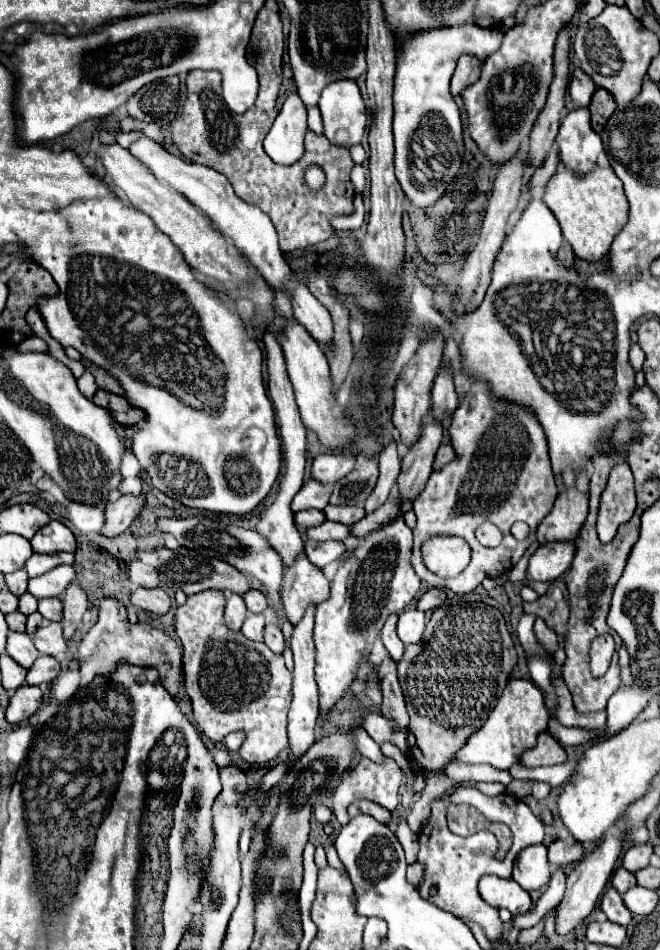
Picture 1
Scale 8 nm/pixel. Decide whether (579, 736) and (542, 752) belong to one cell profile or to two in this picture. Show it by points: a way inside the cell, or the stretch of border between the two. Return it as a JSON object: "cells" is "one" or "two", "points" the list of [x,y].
{"cells":"two","points":[[549,732],[562,746],[564,746],[564,748],[566,748]]}

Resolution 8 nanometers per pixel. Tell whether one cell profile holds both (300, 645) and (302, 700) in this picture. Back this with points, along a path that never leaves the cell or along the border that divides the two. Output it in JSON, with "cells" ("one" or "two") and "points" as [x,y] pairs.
{"cells":"one","points":[[301,672]]}

